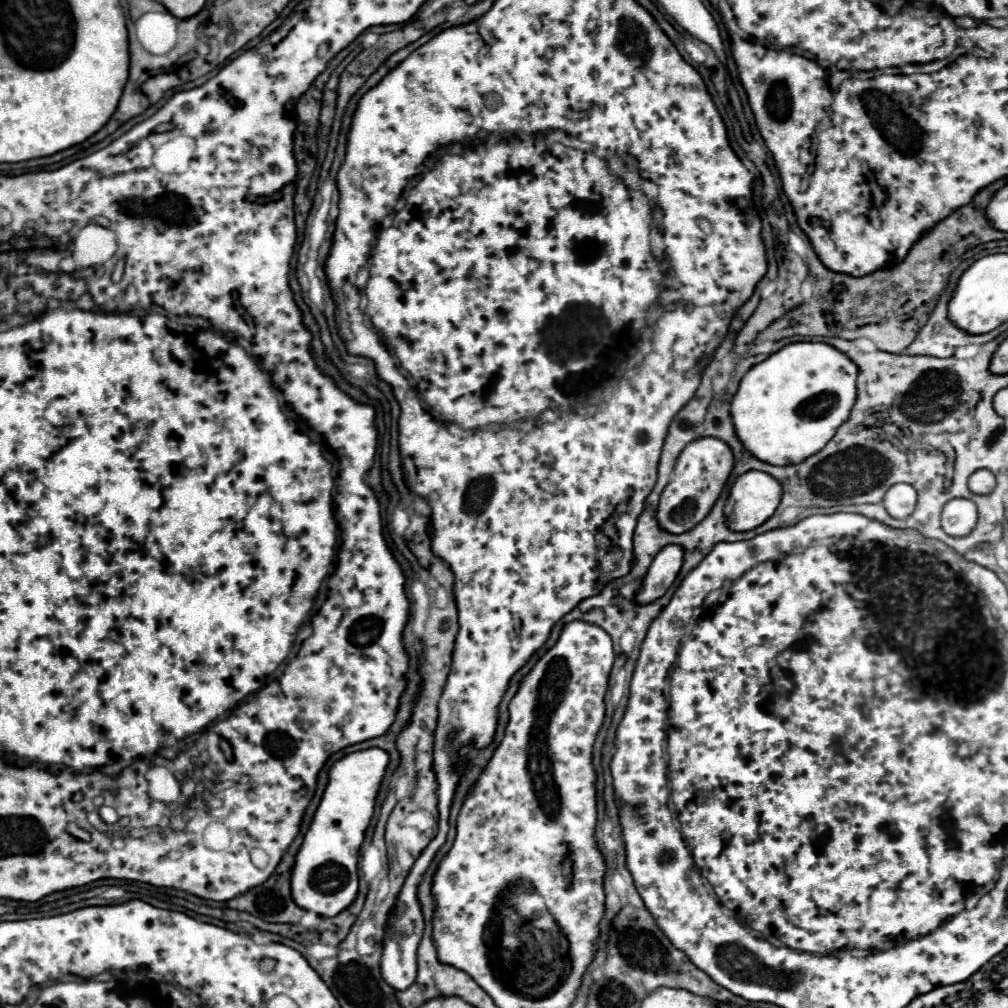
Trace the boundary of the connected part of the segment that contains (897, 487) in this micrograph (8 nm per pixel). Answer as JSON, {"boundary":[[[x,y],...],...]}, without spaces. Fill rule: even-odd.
{"boundary":[[[894,484],[884,496],[884,508],[892,518],[906,518],[916,508],[916,490],[908,484]]]}

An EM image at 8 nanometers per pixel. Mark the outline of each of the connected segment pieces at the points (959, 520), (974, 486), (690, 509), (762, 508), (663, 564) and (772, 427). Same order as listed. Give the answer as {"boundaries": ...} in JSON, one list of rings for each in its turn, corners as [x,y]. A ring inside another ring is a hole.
{"boundaries":[[[[954,498],[942,510],[942,528],[950,536],[968,536],[978,522],[978,510],[972,500]]],[[[976,470],[970,476],[968,486],[974,494],[992,494],[992,490],[996,488],[996,478],[990,470]]],[[[698,438],[690,442],[678,456],[672,480],[664,488],[660,496],[658,506],[658,522],[664,530],[672,534],[682,534],[700,524],[708,512],[712,510],[714,502],[722,494],[728,476],[734,468],[734,454],[726,442],[720,442],[720,438]]],[[[760,470],[742,474],[734,482],[724,508],[728,528],[744,532],[762,526],[776,512],[780,498],[780,482],[776,482],[776,478],[770,474],[764,474]]],[[[676,544],[664,546],[664,550],[656,554],[636,600],[640,604],[646,604],[646,602],[660,598],[676,580],[682,564],[684,564],[684,550],[680,550],[680,546]]],[[[824,342],[788,344],[752,366],[732,398],[732,420],[744,448],[758,460],[786,466],[820,452],[856,404],[858,366]]]]}

